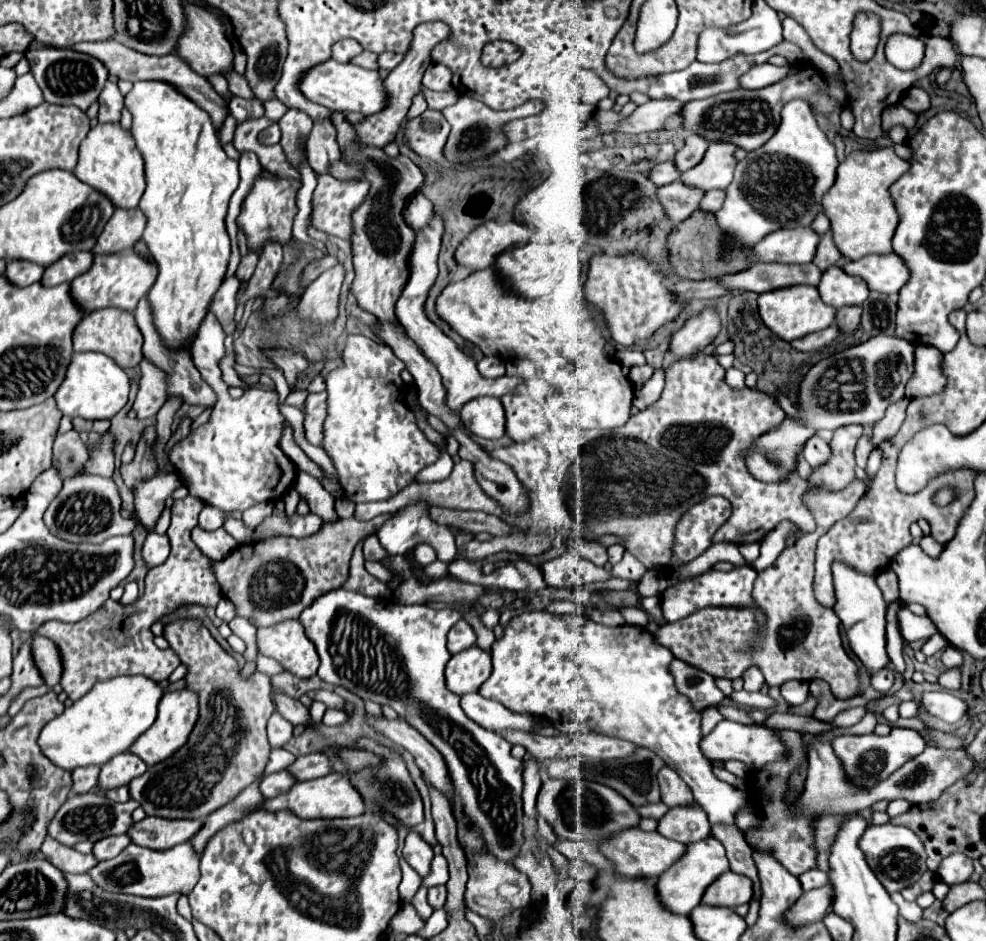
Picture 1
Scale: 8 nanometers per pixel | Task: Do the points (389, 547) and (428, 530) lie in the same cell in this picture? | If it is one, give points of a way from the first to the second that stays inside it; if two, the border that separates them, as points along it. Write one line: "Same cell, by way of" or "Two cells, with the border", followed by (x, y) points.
Same cell, by way of (398, 547)

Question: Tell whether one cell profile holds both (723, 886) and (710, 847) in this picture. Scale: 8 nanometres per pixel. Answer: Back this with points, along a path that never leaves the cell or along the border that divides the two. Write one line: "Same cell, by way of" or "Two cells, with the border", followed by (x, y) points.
Two cells, with the border (701, 904), (702, 897), (704, 896), (706, 889), (718, 877), (720, 877), (721, 874), (727, 873), (731, 870)

